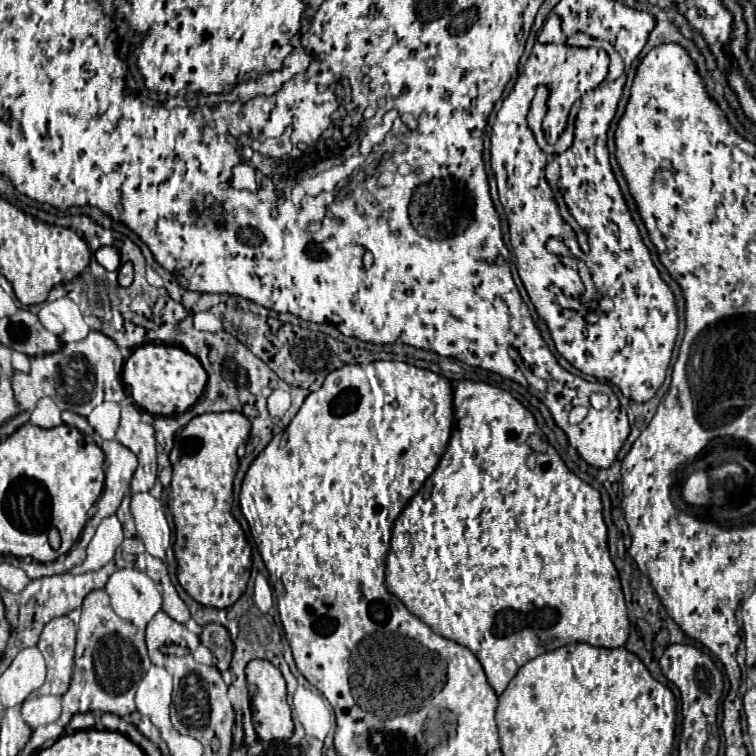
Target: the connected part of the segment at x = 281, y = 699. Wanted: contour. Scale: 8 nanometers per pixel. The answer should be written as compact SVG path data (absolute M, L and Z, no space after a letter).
M255 659L247 665L245 673L247 673L247 687L249 687L249 697L251 697L253 725L259 739L287 741L293 735L293 721L291 721L291 709L287 703L287 685L281 671L265 659Z

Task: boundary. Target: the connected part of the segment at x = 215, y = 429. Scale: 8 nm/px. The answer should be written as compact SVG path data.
M229 411L229 413L203 413L203 415L197 415L195 419L191 419L187 423L187 427L181 431L181 435L175 439L175 447L171 451L171 467L173 467L173 479L171 479L171 493L169 493L169 509L173 513L173 521L175 521L175 545L173 545L173 551L175 551L175 557L177 557L177 577L179 577L179 583L181 587L201 605L205 607L215 607L215 609L227 609L231 605L235 605L235 601L245 593L245 587L247 587L247 581L249 581L249 573L251 573L251 545L247 543L245 539L245 533L241 529L241 525L235 521L233 513L231 513L231 507L233 507L233 479L235 479L235 473L237 473L237 467L239 467L239 459L237 459L237 449L241 443L245 443L245 439L249 437L249 431L251 431L251 423L249 419L243 415L243 413L237 413L237 411Z

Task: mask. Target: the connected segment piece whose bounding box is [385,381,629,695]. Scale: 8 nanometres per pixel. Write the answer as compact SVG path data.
M461 381L453 391L453 415L455 415L453 433L445 455L441 457L433 475L423 483L423 487L407 503L407 507L393 525L391 549L387 555L387 569L385 569L387 591L393 593L415 617L419 617L425 625L429 625L437 635L447 637L467 647L473 655L477 655L487 673L487 681L497 695L505 691L509 681L527 661L547 651L555 651L569 643L589 643L593 647L605 647L605 649L623 647L629 637L629 617L619 575L607 549L607 527L601 515L599 491L581 481L577 475L573 475L565 467L555 449L549 449L547 453L533 453L527 447L525 443L527 437L540 433L541 430L535 423L535 417L511 393L499 387L491 387L487 383Z

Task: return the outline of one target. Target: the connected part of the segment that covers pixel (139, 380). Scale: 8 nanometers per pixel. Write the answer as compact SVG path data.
M143 345L133 351L125 361L121 381L129 391L131 399L147 413L155 417L171 417L187 411L201 397L207 385L207 373L199 359L183 351L183 347L165 345Z

